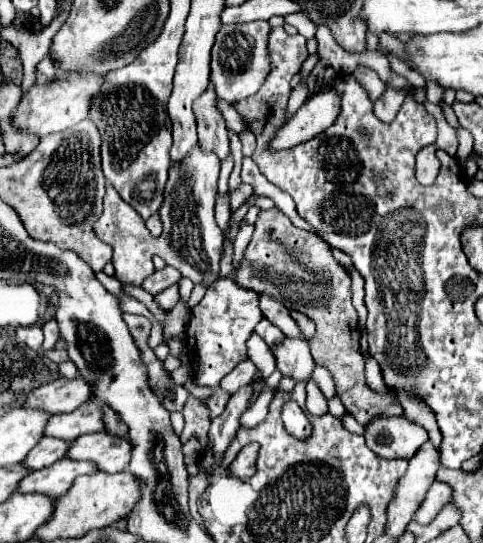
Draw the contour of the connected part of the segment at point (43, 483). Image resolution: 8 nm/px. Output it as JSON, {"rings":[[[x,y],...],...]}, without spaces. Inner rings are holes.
{"rings":[[[62,458],[60,462],[54,462],[52,466],[34,470],[28,478],[24,478],[24,482],[20,482],[18,492],[26,492],[26,494],[38,492],[56,500],[72,488],[78,476],[92,474],[94,470],[96,470],[94,462]]]}

